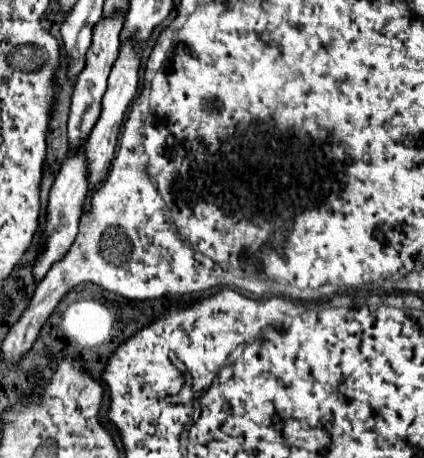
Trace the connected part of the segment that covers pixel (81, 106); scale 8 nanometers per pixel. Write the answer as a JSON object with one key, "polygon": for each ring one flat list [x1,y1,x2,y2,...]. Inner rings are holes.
{"polygon":[[101,20,95,26,93,32,93,44,91,52,87,52,87,68,79,74,75,88,73,88,73,98,71,98,71,114,69,114,69,154,73,154,77,148,81,148,91,134,93,126,99,120,101,114,101,98,107,90,107,78,113,68,113,62,117,60,119,52,119,34,123,30,123,20]]}

